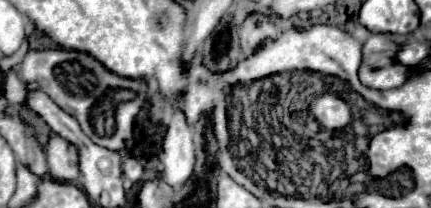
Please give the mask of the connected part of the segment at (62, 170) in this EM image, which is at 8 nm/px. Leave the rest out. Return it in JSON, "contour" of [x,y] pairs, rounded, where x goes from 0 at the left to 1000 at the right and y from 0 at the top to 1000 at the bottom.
{"contour":[[[123,644],[109,683],[104,750],[114,788],[114,846],[132,856],[132,875],[169,875],[188,846],[179,798],[179,702],[151,683],[151,663]]]}

